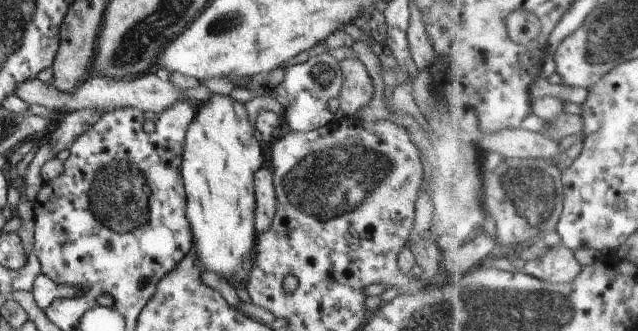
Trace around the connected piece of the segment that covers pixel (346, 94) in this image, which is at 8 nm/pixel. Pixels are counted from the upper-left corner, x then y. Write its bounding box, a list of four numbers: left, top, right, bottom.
[336,58,373,116]

